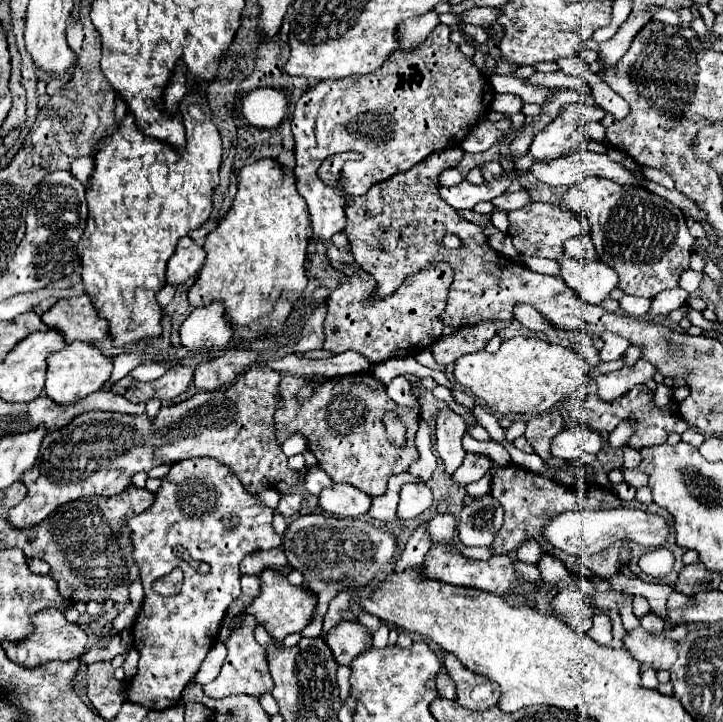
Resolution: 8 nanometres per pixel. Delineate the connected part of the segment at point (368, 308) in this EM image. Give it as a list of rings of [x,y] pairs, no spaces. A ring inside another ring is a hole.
[[[433,266],[425,272],[407,276],[405,282],[385,298],[377,298],[377,282],[367,272],[359,268],[355,274],[347,276],[347,284],[331,290],[327,300],[327,318],[325,318],[325,344],[323,350],[341,354],[355,350],[369,358],[369,362],[379,364],[395,356],[415,356],[417,352],[429,348],[435,340],[441,338],[441,314],[447,304],[447,290],[451,286],[453,274],[449,268]]]

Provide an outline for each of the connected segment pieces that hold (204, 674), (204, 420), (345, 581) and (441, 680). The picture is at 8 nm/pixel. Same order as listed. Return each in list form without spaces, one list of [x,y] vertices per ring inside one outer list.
[[[215,642],[213,648],[209,650],[207,658],[203,660],[203,664],[201,664],[197,676],[193,678],[193,682],[199,682],[199,684],[207,684],[207,682],[211,682],[211,680],[219,674],[225,656],[227,656],[227,648],[225,648],[225,644],[223,644],[223,642]]]
[[[251,366],[251,370],[247,370],[243,376],[239,376],[239,380],[233,384],[233,386],[223,386],[219,390],[211,390],[211,392],[197,392],[195,396],[191,396],[189,400],[181,402],[181,404],[173,404],[173,406],[163,406],[161,412],[151,420],[147,414],[139,414],[139,416],[131,416],[131,414],[113,414],[113,412],[85,412],[81,416],[77,416],[77,420],[73,420],[73,424],[67,424],[65,428],[59,428],[55,432],[49,432],[43,440],[43,446],[41,446],[41,456],[35,464],[33,470],[25,472],[25,476],[21,476],[23,484],[27,486],[27,496],[23,498],[23,502],[15,508],[11,508],[9,512],[9,522],[13,526],[19,526],[19,528],[25,528],[25,526],[33,526],[41,520],[45,520],[55,508],[59,508],[61,504],[67,504],[71,500],[79,500],[83,496],[117,496],[119,492],[123,492],[129,484],[131,484],[131,476],[135,472],[149,472],[151,468],[155,466],[163,466],[163,464],[173,464],[173,462],[179,462],[179,460],[187,460],[187,458],[199,458],[199,456],[211,456],[211,458],[217,458],[221,464],[227,464],[237,476],[241,476],[241,482],[249,488],[249,492],[263,492],[267,488],[275,488],[279,482],[287,482],[289,486],[295,486],[299,484],[301,480],[301,472],[295,472],[287,466],[287,456],[283,454],[281,450],[281,444],[277,442],[277,436],[275,436],[275,410],[277,410],[277,404],[279,404],[279,382],[281,382],[281,374],[279,372],[273,372],[269,370],[267,366]]]
[[[307,514],[295,518],[283,532],[283,550],[289,564],[303,574],[307,586],[317,594],[317,608],[311,622],[301,630],[301,636],[319,636],[329,602],[341,590],[355,590],[367,586],[373,576],[377,576],[379,568],[399,556],[397,540],[393,534],[357,518],[345,520],[323,514]]]
[[[441,672],[437,676],[437,690],[439,690],[439,696],[441,698],[447,698],[447,700],[455,700],[457,698],[457,690],[455,690],[455,682],[451,680],[449,674]]]

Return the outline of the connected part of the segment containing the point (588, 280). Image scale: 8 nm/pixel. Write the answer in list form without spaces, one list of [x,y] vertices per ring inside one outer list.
[[[561,254],[557,262],[565,284],[589,304],[599,304],[617,286],[617,274],[601,260],[575,260]]]

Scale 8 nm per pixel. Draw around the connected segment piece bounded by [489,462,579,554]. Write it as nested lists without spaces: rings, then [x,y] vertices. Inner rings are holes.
[[[493,462],[489,472],[491,472],[491,496],[497,498],[501,502],[501,506],[505,508],[505,522],[495,536],[495,540],[501,540],[501,536],[505,536],[505,540],[509,540],[509,544],[501,544],[501,548],[505,548],[505,552],[501,552],[501,554],[515,552],[525,540],[531,540],[531,538],[547,554],[547,550],[545,550],[547,544],[543,542],[541,528],[547,524],[549,518],[553,518],[557,514],[579,510],[579,488],[557,484],[549,478],[533,474],[533,472],[519,468],[515,464],[513,466],[511,464],[499,466]],[[549,500],[554,500],[554,503],[549,503]]]

